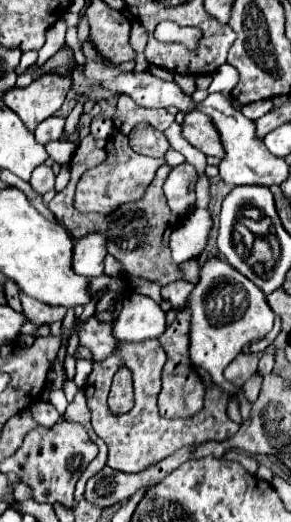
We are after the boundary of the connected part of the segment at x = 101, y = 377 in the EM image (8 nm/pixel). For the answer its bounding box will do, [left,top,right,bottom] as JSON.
[85,339,239,473]

